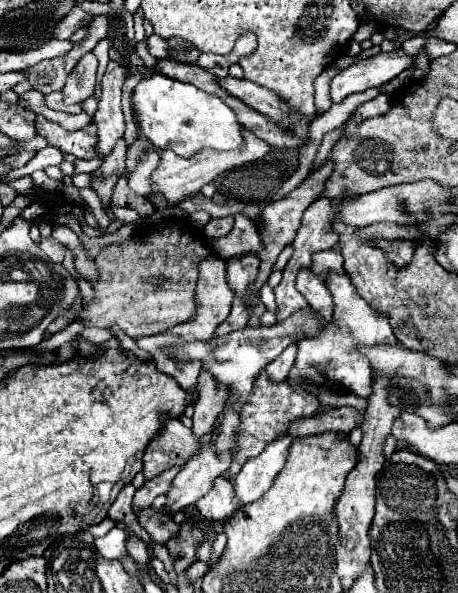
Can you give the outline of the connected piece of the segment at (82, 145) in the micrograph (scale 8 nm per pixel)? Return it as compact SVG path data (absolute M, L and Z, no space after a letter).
M38 116L36 128L38 134L48 140L48 144L60 148L62 152L70 152L82 160L98 158L98 154L94 154L94 142L98 142L98 130L94 130L94 124L88 124L86 128L76 132L68 132L62 126Z

